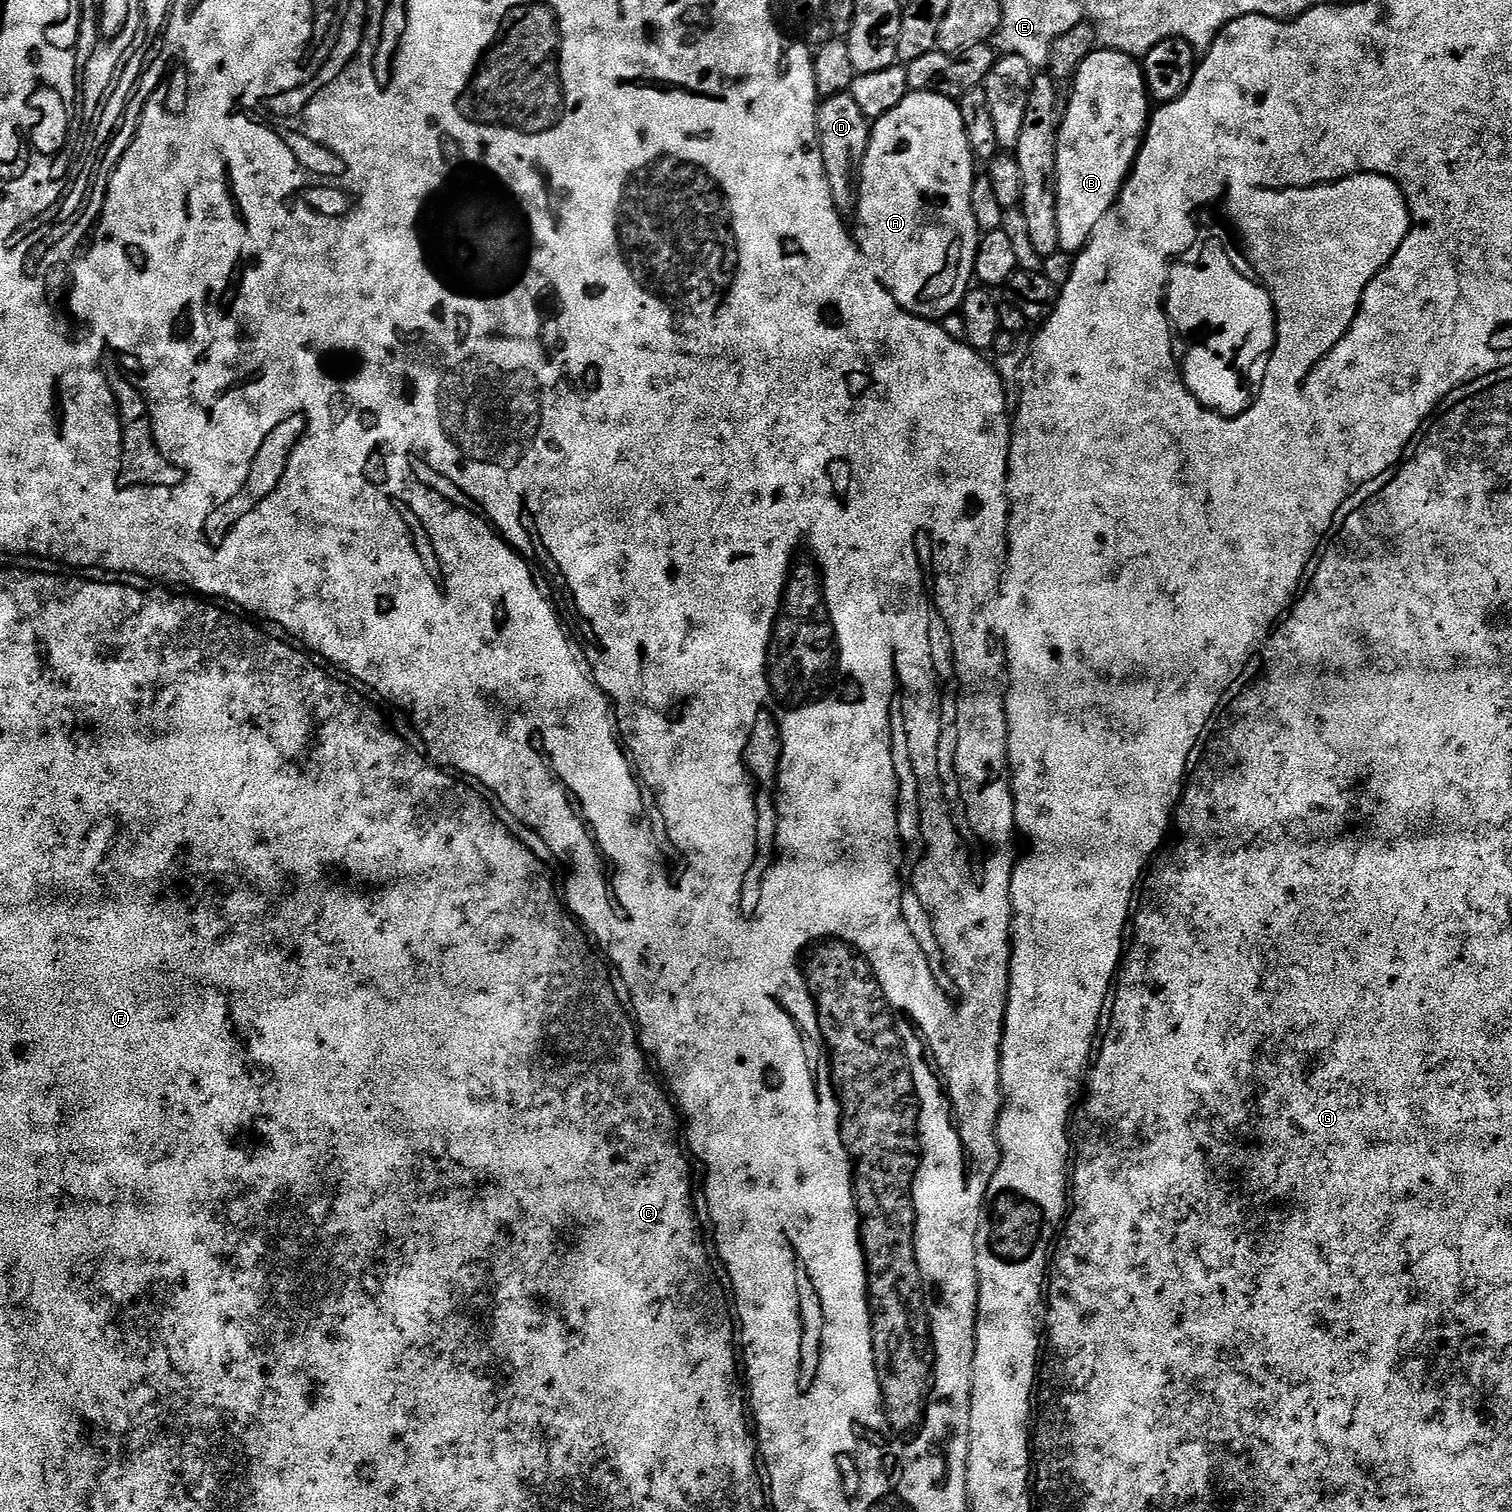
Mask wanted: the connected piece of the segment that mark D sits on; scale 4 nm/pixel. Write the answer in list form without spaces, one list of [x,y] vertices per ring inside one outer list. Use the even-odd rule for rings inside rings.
[[[843,92],[837,96],[823,97],[819,101],[816,109],[816,137],[820,143],[820,153],[826,170],[826,182],[830,182],[830,194],[834,198],[834,206],[840,211],[840,215],[845,218],[851,217],[855,213],[856,203],[860,200],[860,171],[864,165],[868,139],[871,136],[872,124],[866,118],[866,114],[862,114],[862,110],[854,102],[851,94]]]

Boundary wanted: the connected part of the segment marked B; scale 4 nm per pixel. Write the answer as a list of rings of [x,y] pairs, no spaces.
[[[1101,47],[1099,50],[1093,50],[1080,64],[1070,87],[1072,97],[1068,100],[1068,109],[1065,112],[1063,109],[1056,133],[1058,238],[1076,236],[1084,220],[1092,220],[1092,224],[1088,224],[1088,232],[1094,234],[1094,226],[1102,222],[1114,202],[1120,199],[1120,191],[1132,173],[1132,163],[1140,153],[1144,131],[1147,130],[1150,119],[1150,97],[1148,87],[1144,84],[1143,67],[1133,57],[1116,52],[1112,48]]]

